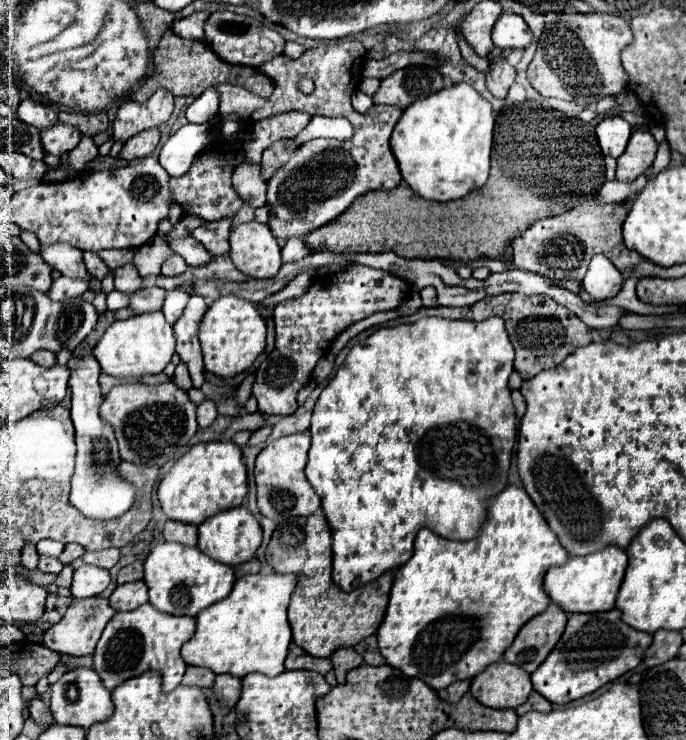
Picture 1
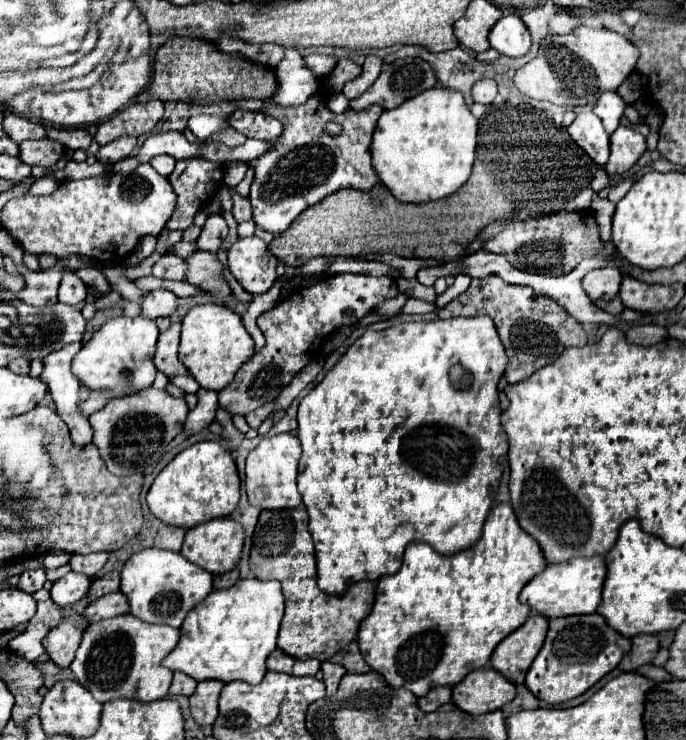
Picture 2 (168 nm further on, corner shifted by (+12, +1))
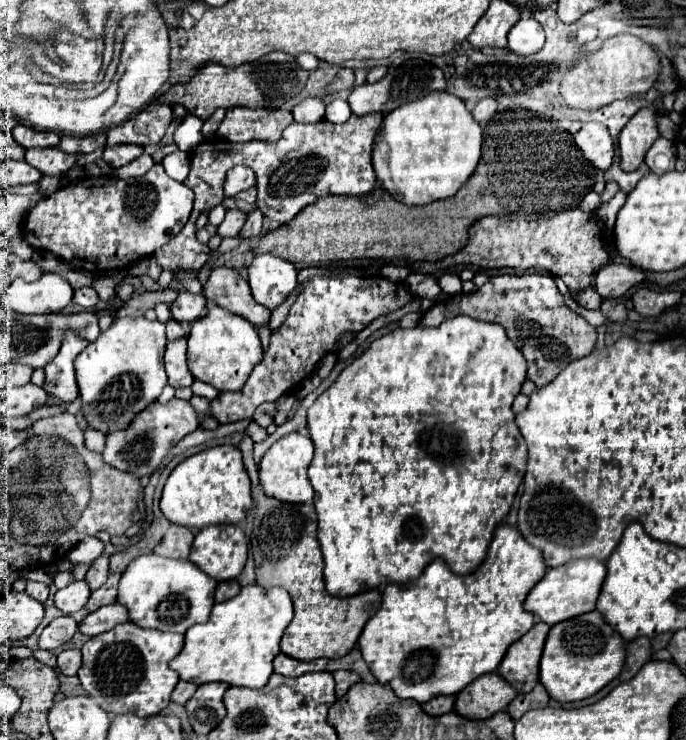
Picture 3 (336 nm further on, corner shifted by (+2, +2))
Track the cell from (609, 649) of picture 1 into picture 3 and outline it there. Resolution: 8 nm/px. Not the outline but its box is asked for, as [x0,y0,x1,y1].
[540,611,622,703]

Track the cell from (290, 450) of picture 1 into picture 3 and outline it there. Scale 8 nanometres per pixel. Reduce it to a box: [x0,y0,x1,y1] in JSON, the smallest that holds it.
[258,433,314,503]

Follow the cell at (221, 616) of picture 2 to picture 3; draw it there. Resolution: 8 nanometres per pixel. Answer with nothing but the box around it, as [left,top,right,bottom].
[170,585,292,689]

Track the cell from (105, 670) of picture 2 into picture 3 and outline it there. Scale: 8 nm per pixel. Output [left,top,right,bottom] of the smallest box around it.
[78,621,184,717]

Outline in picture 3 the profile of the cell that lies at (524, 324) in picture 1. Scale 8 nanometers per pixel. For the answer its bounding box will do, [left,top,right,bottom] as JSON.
[420,273,596,387]

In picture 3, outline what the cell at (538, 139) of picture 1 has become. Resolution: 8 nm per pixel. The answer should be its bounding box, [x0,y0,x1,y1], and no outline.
[252,117,596,271]

